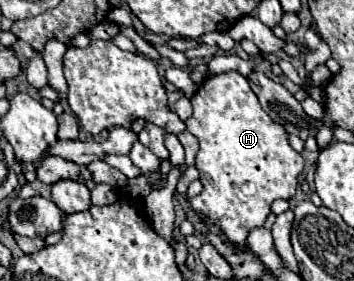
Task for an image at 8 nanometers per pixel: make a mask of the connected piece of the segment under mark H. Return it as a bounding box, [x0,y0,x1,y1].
[186,72,304,242]

